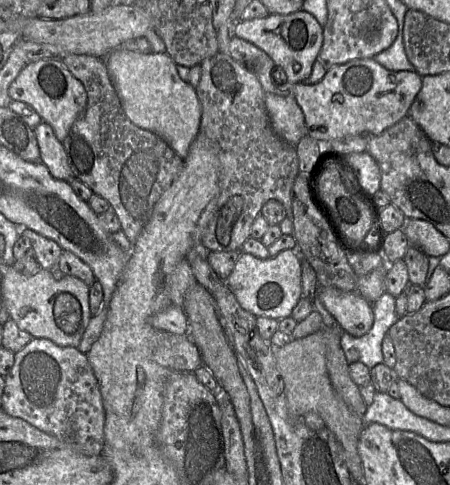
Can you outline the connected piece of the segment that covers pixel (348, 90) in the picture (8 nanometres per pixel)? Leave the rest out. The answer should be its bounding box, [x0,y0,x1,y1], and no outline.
[291,58,422,141]

